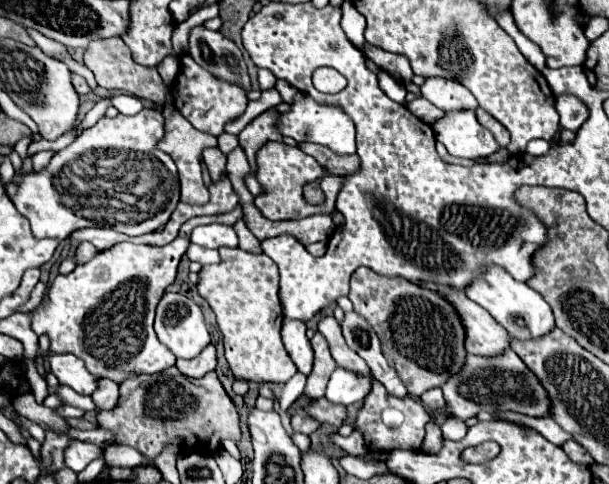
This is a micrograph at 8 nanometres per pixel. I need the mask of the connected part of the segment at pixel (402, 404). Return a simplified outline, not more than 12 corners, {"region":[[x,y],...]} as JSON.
{"region":[[374,380],[356,418],[370,450],[420,450],[426,408]]}

